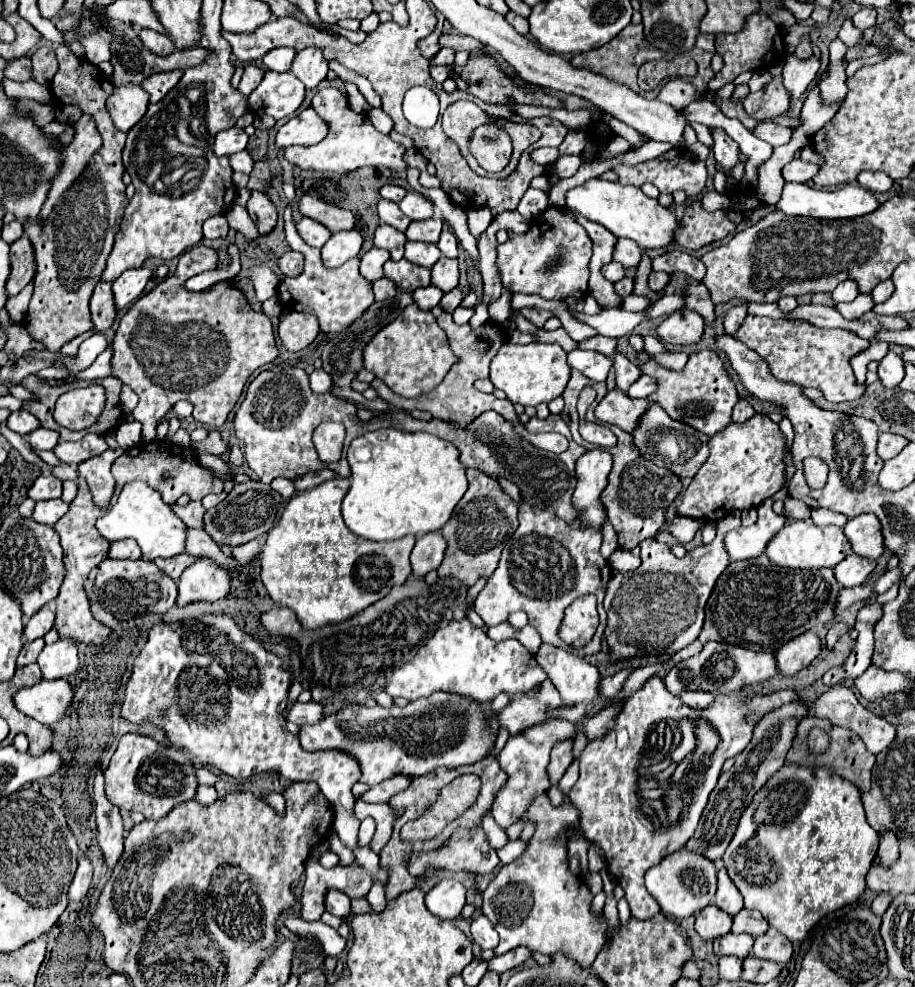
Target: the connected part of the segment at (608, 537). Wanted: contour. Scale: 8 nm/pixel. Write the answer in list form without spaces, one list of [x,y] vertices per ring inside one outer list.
[[[609,520],[605,522],[605,526],[603,526],[603,530],[601,530],[601,534],[603,534],[603,546],[601,546],[601,556],[605,558],[605,560],[609,560],[609,556],[617,550],[617,534],[615,534],[615,530],[611,528],[611,524],[609,524]]]

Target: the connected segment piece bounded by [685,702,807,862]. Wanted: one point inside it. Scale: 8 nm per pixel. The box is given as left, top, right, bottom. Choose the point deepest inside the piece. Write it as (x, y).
(772, 736)

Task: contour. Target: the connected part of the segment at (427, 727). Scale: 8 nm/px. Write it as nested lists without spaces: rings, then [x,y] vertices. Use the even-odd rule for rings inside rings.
[[[435,692],[429,698],[419,698],[415,702],[409,702],[405,708],[391,706],[391,708],[367,708],[367,706],[347,706],[339,710],[337,714],[329,714],[323,722],[313,726],[301,726],[299,740],[303,750],[329,750],[339,748],[353,754],[361,766],[361,782],[367,782],[369,786],[375,786],[395,774],[409,774],[413,778],[423,776],[439,766],[455,768],[463,764],[477,762],[491,754],[493,742],[497,736],[497,722],[495,714],[485,714],[479,710],[479,706],[463,696],[447,694],[447,692]]]

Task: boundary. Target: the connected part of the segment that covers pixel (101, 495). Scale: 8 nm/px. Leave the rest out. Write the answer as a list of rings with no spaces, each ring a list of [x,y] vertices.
[[[107,450],[99,456],[93,456],[85,462],[81,462],[77,468],[79,476],[85,478],[89,490],[91,490],[91,496],[95,498],[95,506],[99,506],[101,510],[107,510],[109,502],[113,498],[115,482],[111,476],[111,464],[121,454],[123,454],[123,450]]]

